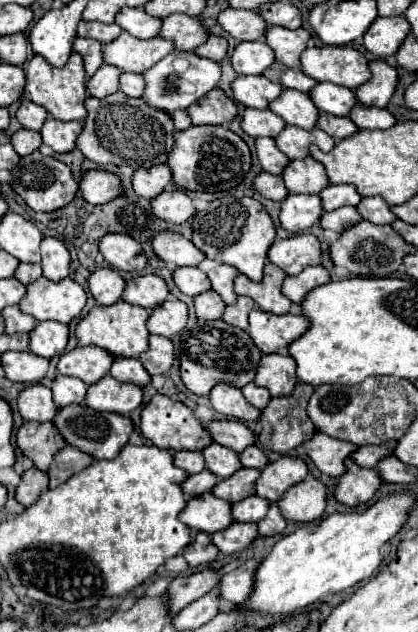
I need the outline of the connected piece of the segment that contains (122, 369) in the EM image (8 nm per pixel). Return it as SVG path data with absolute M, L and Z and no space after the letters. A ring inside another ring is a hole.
M116 357L112 367L110 367L110 375L122 383L134 383L144 387L146 383L150 383L150 375L148 371L142 367L142 363L138 359L126 359L126 357Z

